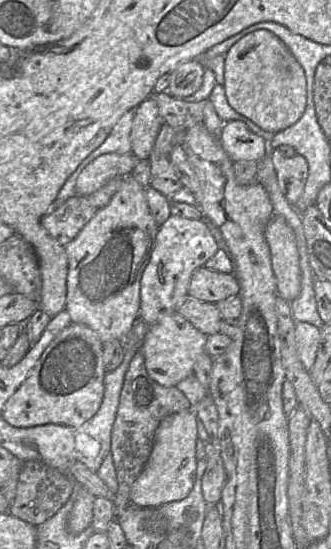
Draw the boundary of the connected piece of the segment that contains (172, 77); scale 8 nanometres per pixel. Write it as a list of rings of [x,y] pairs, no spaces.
[[[198,60],[180,63],[169,73],[169,84],[165,91],[175,98],[187,98],[194,94],[201,86],[204,67]]]

